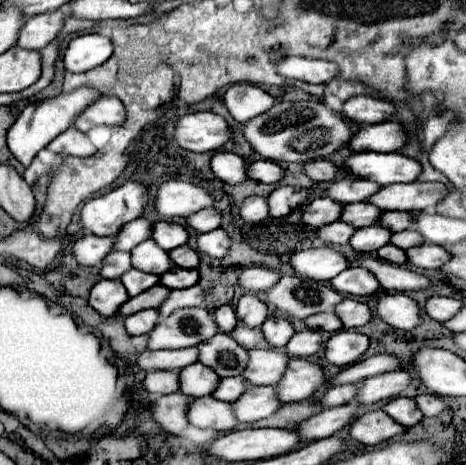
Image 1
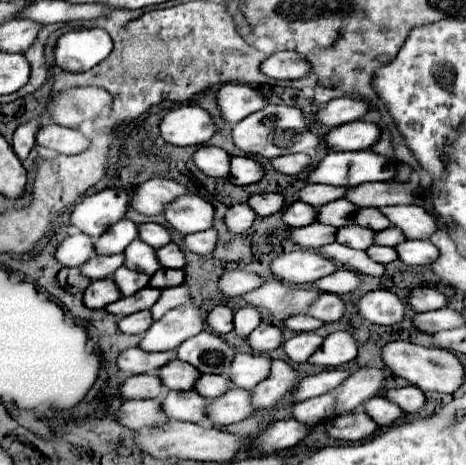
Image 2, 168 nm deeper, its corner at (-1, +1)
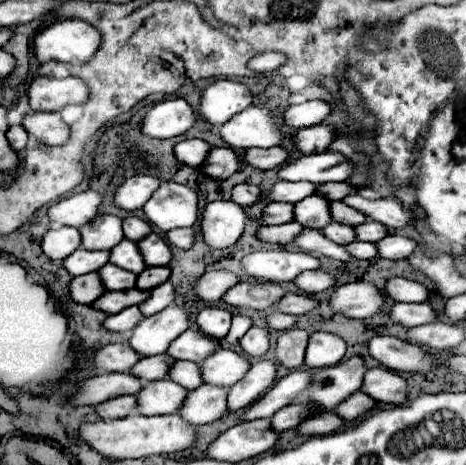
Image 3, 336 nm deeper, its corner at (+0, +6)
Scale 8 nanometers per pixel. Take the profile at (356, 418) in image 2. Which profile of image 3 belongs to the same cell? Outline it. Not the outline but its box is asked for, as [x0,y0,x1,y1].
[294,412,344,436]

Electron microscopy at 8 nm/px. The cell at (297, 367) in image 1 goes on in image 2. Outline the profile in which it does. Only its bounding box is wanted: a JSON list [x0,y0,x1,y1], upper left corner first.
[253,361,299,409]

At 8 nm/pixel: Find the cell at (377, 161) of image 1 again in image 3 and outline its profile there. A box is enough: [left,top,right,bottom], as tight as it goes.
[278,152,352,184]

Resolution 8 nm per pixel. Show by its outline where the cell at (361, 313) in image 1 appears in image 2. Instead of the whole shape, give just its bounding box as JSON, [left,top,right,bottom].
[309,293,347,323]

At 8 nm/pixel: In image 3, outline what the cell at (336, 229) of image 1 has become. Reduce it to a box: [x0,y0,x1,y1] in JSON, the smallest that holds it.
[256,222,304,246]

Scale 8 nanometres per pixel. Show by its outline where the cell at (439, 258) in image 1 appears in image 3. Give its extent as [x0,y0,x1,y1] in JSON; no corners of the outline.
[376,236,416,260]

